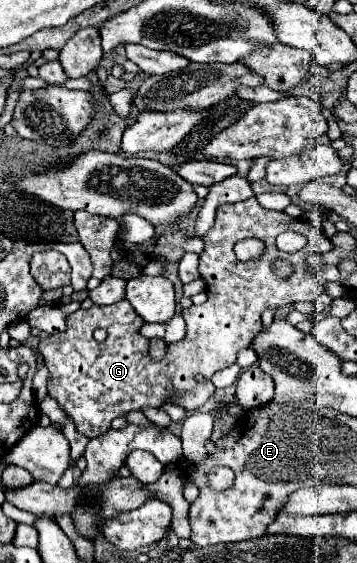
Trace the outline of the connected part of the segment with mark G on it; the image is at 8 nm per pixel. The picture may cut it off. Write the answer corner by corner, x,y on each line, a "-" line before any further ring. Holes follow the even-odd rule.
256,198
218,206
216,222
202,240
204,250
200,252
198,270
206,282
208,300
202,306
184,310
186,336
180,342
170,344
162,360
154,362
150,358
148,340
140,334
144,320
140,320
128,300
120,300
112,306
76,310
66,318
66,332
42,338
38,348
50,372
48,394
58,400
80,434
96,438
110,430
114,418
148,406
162,408
166,402
174,402
184,410
198,410
214,392
214,384
208,380
216,370
234,364
238,352
250,346
252,338
262,328
260,316
266,308
280,308
288,302
302,300
314,302
324,292
326,280
322,274
308,270
308,256
312,252
330,252
334,248
330,238
314,226
308,226
306,220
296,220
284,212
262,208
-
286,230
306,236
306,250
296,254
280,252
274,240
-
244,238
266,242
266,252
256,260
240,262
234,254
234,244
-
276,258
284,258
294,266
294,276
290,280
276,280
272,274
270,264
-
96,328
108,332
104,342
94,340
92,332
-
194,374
202,374
206,382
196,382

